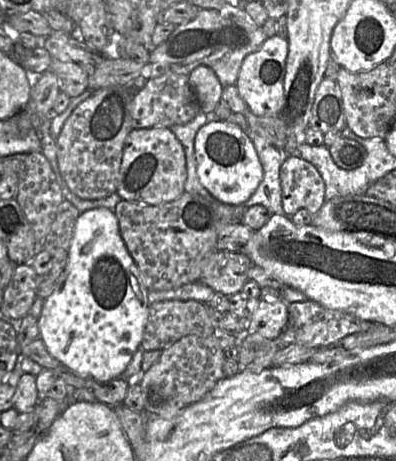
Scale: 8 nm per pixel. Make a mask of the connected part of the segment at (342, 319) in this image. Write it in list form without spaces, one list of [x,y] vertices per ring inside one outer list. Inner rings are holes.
[[[315,301],[288,304],[288,322],[281,334],[274,340],[281,347],[299,344],[310,348],[320,348],[334,344],[341,339],[367,330],[374,322],[358,318],[349,313],[328,309]]]

